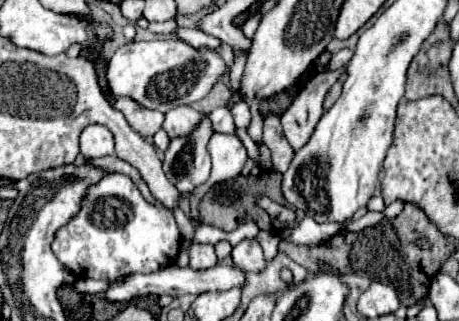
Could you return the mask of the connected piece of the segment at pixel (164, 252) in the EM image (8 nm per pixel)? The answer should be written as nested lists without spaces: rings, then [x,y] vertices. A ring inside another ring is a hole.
[[[109,171],[97,183],[87,187],[79,213],[61,229],[57,229],[55,241],[53,241],[53,253],[79,279],[91,277],[91,279],[115,281],[129,273],[155,273],[155,271],[161,271],[163,267],[173,265],[179,253],[179,245],[181,245],[181,233],[173,213],[165,207],[153,207],[151,203],[147,203],[141,191],[131,181],[131,177]]]

